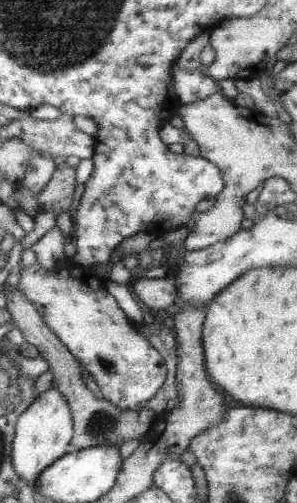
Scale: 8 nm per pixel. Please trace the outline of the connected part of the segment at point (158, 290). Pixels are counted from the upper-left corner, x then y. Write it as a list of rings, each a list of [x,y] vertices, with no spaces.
[[[170,276],[157,279],[142,277],[133,285],[137,299],[153,309],[166,309],[179,299],[177,285]]]

